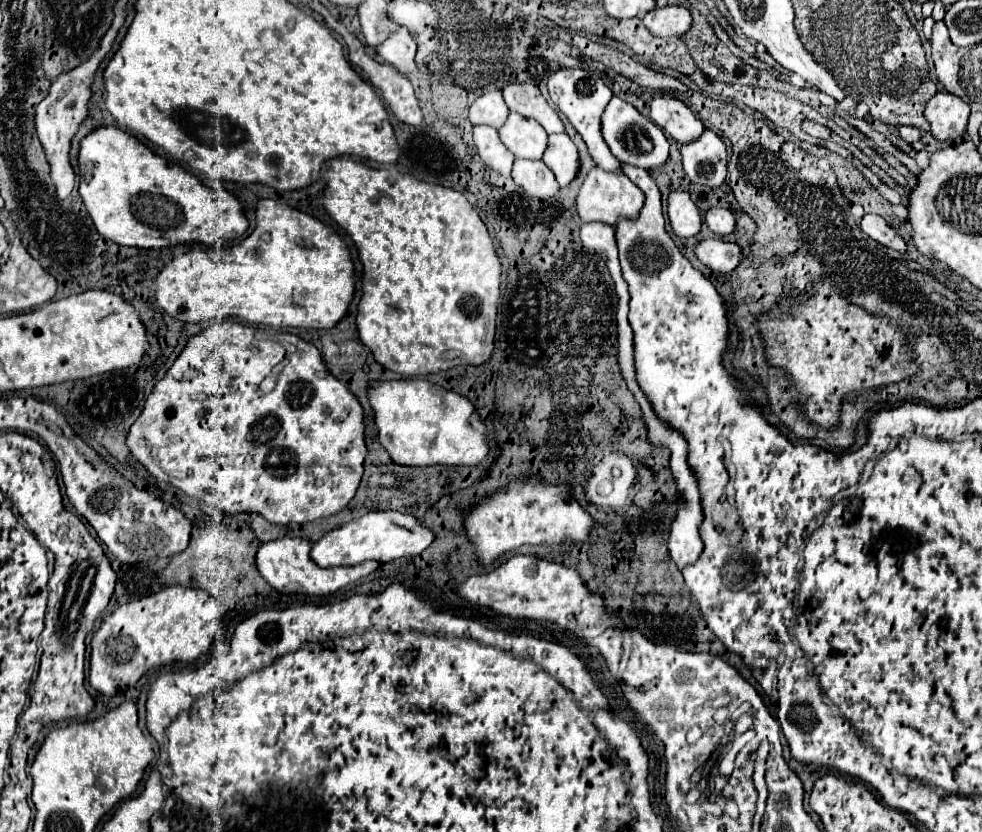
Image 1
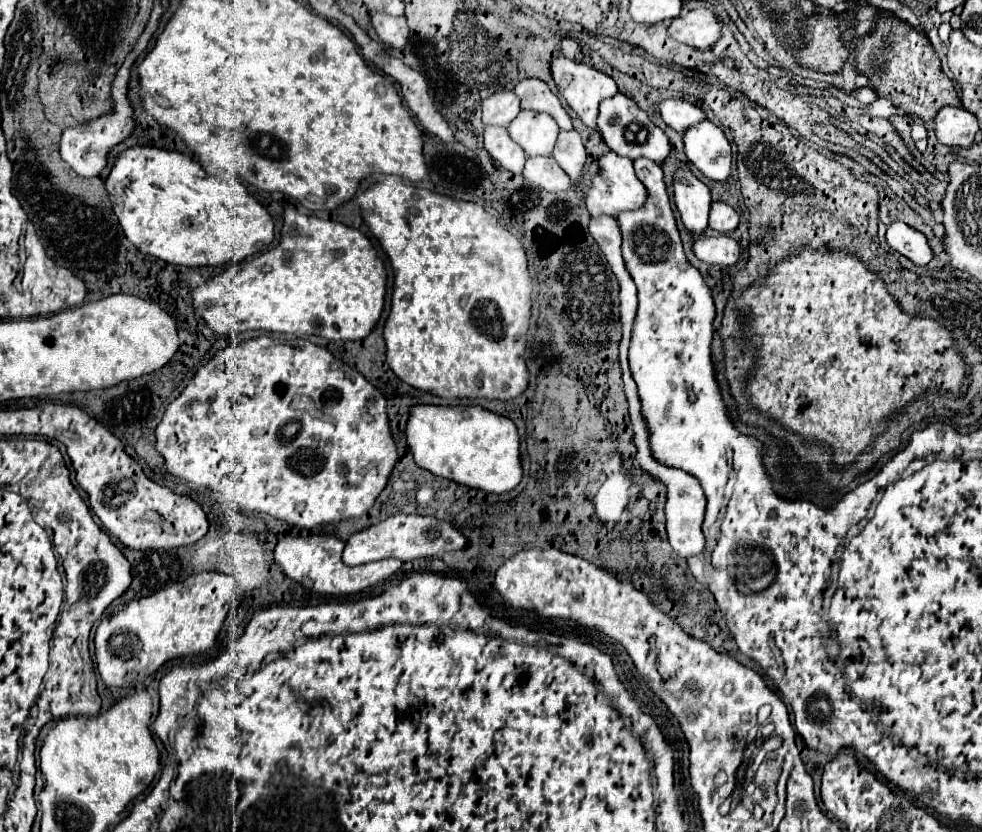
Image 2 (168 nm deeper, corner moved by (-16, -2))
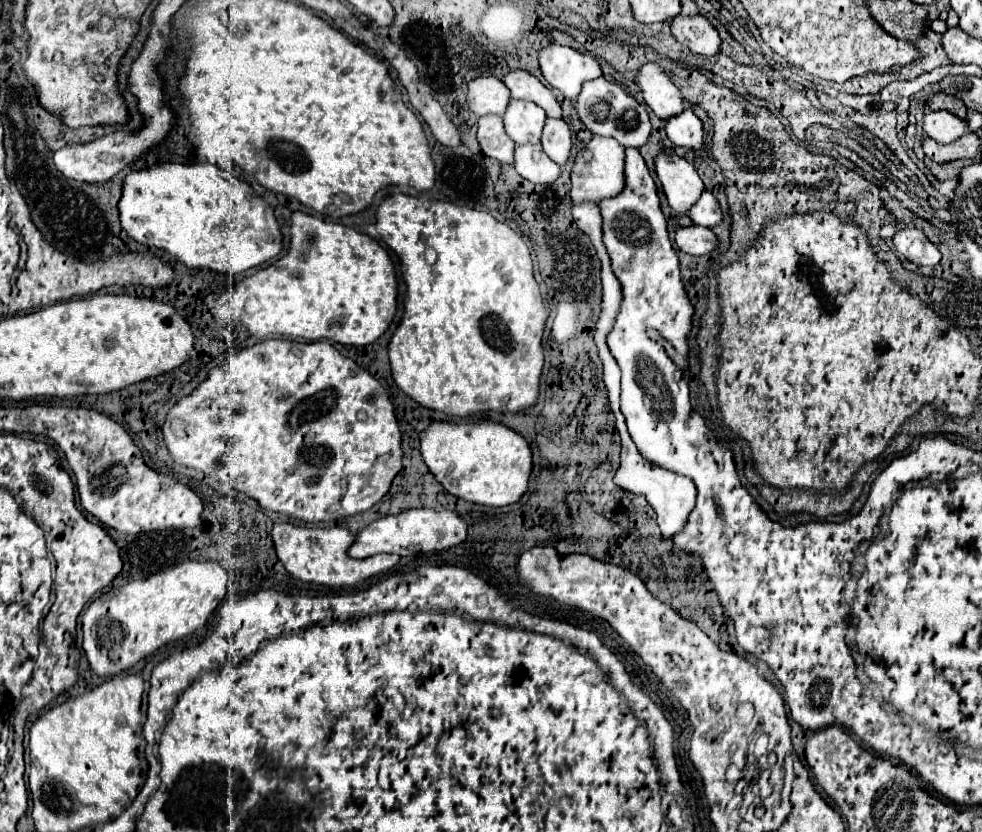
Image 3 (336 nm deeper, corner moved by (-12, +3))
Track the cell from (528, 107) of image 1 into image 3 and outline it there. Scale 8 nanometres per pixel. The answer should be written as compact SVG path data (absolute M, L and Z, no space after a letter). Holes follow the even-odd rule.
M514 70L504 76L504 84L510 88L512 98L530 100L546 110L550 118L562 118L562 110L558 100L554 98L552 90L546 88L534 74L526 70Z

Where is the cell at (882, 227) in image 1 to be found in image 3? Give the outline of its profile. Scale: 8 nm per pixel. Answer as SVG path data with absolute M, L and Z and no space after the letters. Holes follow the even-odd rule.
M916 228L896 230L892 242L904 258L918 266L934 266L940 262L940 250L924 236L924 232Z

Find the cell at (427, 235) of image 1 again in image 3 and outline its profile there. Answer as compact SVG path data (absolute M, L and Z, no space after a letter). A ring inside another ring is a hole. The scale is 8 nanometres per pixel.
M394 192L380 202L380 206L376 210L376 224L374 226L376 226L376 232L380 234L380 238L388 244L388 248L392 248L396 252L396 256L400 260L402 278L406 284L404 314L402 314L402 320L398 322L398 328L392 334L390 344L388 344L392 378L394 378L396 386L402 392L406 392L412 400L416 400L418 404L432 408L432 410L442 410L448 416L466 416L466 414L484 412L484 410L518 412L522 408L532 406L536 402L536 396L538 396L538 380L540 380L540 372L544 366L542 332L544 332L544 320L546 320L548 312L542 304L540 290L538 290L538 284L536 284L534 274L532 274L530 250L524 244L524 240L520 238L520 234L514 232L504 222L498 222L496 218L492 218L486 212L458 206L452 202L444 202L444 200L422 200L422 198L408 196L404 192Z

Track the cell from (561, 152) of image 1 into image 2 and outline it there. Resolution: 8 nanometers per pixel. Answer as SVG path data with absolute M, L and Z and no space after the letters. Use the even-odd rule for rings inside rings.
M574 129L560 131L554 151L552 151L552 157L566 171L566 175L570 179L578 179L582 175L582 169L586 163L586 149L582 145L580 135Z

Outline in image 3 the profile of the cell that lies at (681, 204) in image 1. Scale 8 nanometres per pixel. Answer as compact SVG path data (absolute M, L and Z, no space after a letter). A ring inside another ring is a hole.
M660 154L656 156L656 174L670 208L686 216L688 208L692 208L692 204L696 204L696 200L704 192L704 184L692 162L676 154Z

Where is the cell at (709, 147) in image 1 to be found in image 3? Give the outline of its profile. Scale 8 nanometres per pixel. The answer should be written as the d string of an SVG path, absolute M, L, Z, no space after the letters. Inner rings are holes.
M690 108L672 116L672 120L666 120L666 134L676 146L686 150L698 152L704 148L704 124Z

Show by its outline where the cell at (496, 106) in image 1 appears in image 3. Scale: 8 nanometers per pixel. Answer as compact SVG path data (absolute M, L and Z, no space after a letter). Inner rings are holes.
M480 76L468 82L468 96L466 104L476 116L498 114L502 116L508 108L510 92L506 84L494 76Z

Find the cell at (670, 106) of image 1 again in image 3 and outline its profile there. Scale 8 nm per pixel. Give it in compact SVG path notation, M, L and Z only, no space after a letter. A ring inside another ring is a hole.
M644 64L638 72L636 84L642 88L644 102L658 118L668 120L684 110L684 100L678 88L666 78L658 64Z

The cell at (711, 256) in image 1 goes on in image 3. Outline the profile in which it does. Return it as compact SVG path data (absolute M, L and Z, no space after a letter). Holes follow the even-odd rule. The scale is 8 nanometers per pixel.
M704 226L680 228L676 232L676 244L678 244L678 248L682 248L682 252L688 252L692 256L714 254L720 248L718 236Z

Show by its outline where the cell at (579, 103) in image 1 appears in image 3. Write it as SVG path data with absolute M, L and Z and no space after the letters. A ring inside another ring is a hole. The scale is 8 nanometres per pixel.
M550 44L540 50L540 68L546 82L572 102L586 80L602 76L602 68L594 56L580 54L578 50L560 44Z

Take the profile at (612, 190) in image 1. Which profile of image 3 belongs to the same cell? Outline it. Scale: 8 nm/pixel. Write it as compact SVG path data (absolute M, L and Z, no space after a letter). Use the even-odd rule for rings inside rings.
M594 136L576 156L576 164L572 168L572 190L570 190L572 202L598 204L600 200L618 196L622 190L624 190L624 148L620 148L620 144L616 144L616 140L612 138Z

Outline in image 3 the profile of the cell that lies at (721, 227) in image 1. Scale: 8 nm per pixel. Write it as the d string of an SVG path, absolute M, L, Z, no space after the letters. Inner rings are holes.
M702 192L700 200L692 206L688 216L692 218L694 224L706 226L706 228L714 228L722 222L722 210L720 210L720 204L712 192Z

